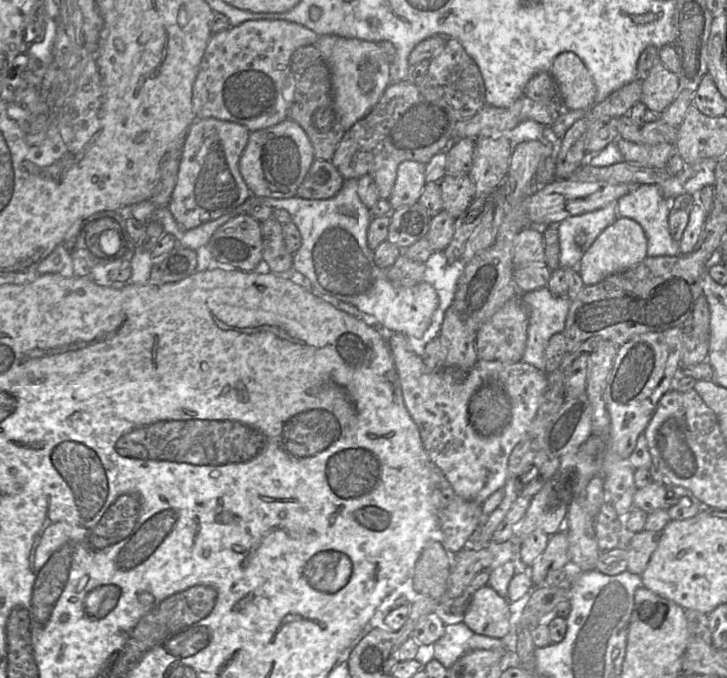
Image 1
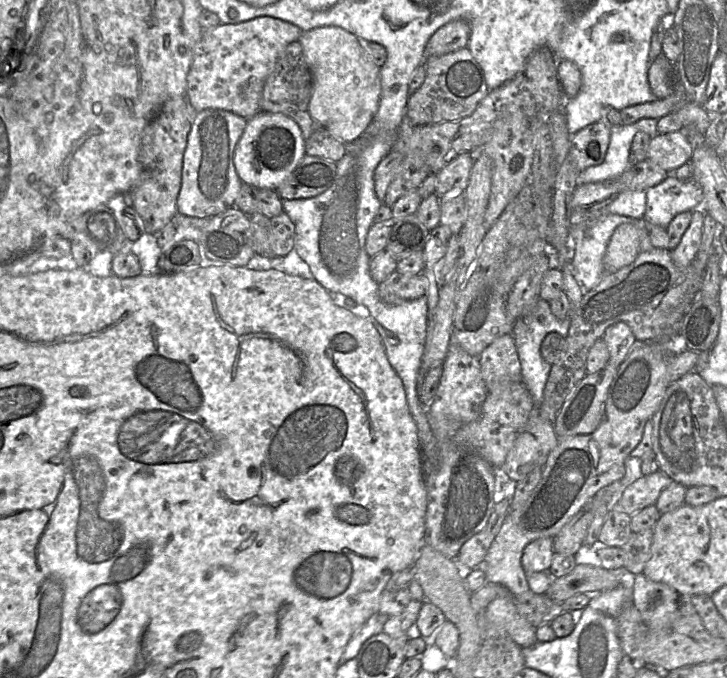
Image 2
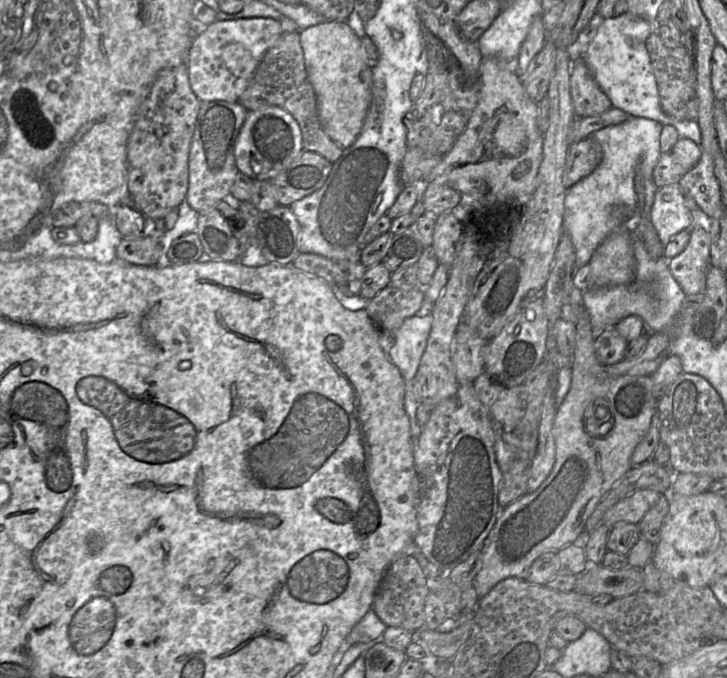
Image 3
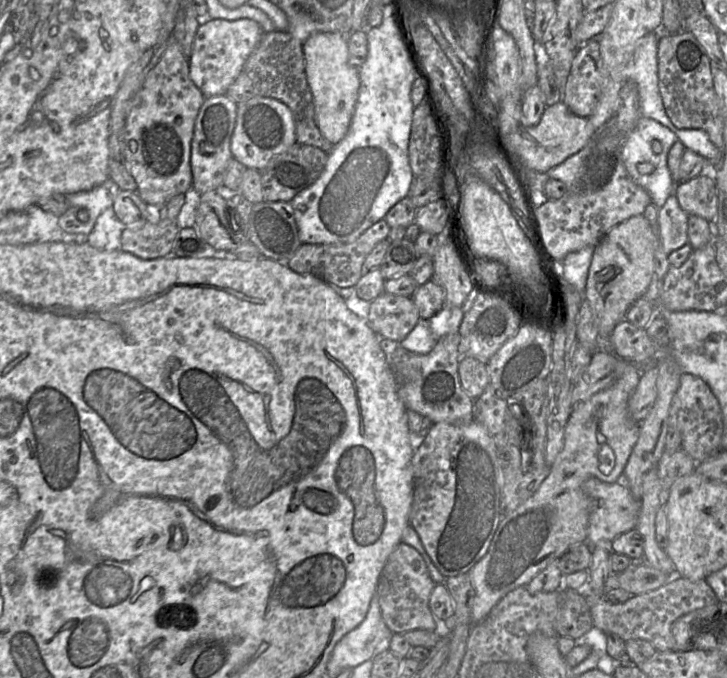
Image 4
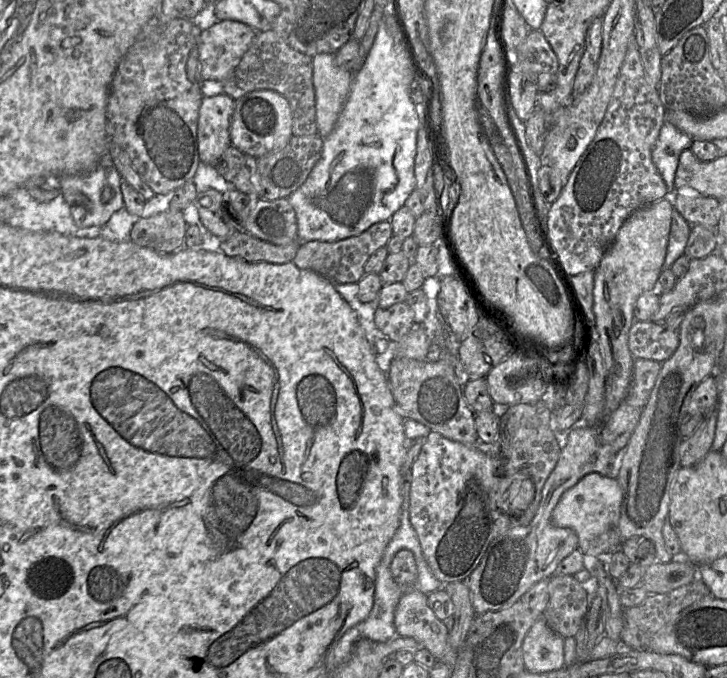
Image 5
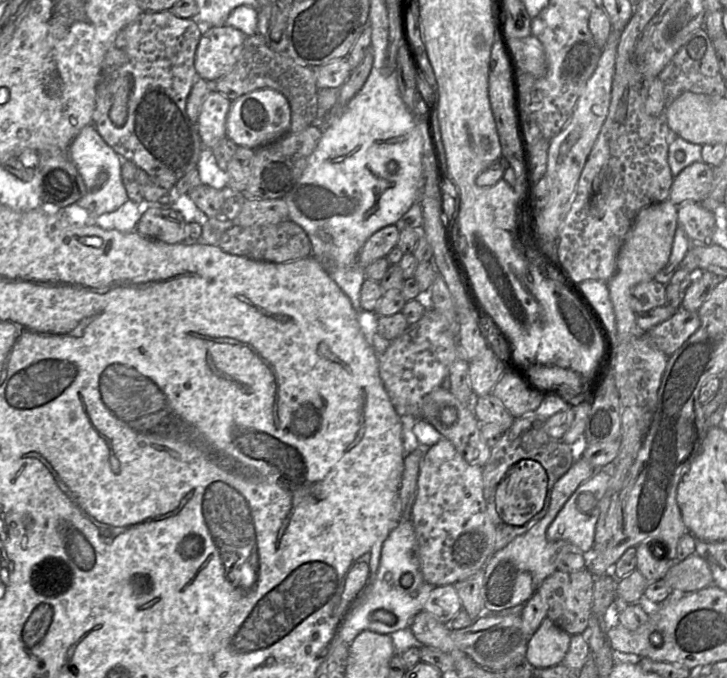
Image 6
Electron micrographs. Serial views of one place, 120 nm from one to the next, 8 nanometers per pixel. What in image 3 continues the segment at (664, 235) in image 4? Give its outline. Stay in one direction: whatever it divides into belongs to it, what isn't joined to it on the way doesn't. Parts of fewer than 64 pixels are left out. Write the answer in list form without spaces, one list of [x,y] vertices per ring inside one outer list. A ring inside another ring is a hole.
[[[676,184],[659,187],[657,189],[649,217],[664,246],[676,234],[684,229],[690,230],[693,225],[692,214],[688,207],[688,199],[683,194],[682,189]]]

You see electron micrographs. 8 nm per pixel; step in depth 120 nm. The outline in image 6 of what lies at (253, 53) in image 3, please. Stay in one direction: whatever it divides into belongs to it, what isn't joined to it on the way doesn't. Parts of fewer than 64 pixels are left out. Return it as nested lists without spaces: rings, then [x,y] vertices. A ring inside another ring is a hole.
[[[229,25],[212,27],[201,35],[195,69],[200,78],[217,81],[229,73],[237,63],[246,35]]]

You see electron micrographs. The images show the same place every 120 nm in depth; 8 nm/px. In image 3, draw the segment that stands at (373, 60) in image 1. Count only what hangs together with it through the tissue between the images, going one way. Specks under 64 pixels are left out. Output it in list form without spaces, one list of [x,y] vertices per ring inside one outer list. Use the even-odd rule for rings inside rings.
[[[327,20],[299,32],[308,79],[314,89],[319,122],[326,135],[346,149],[358,138],[371,103],[372,74],[365,62],[361,38],[346,21]]]

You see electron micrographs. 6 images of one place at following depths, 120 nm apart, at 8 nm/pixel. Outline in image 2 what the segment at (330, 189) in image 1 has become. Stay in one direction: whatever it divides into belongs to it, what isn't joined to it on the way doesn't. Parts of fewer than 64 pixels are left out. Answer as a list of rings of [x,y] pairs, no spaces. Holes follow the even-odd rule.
[[[306,154],[275,191],[282,200],[312,198],[328,190],[335,177],[334,162]]]

